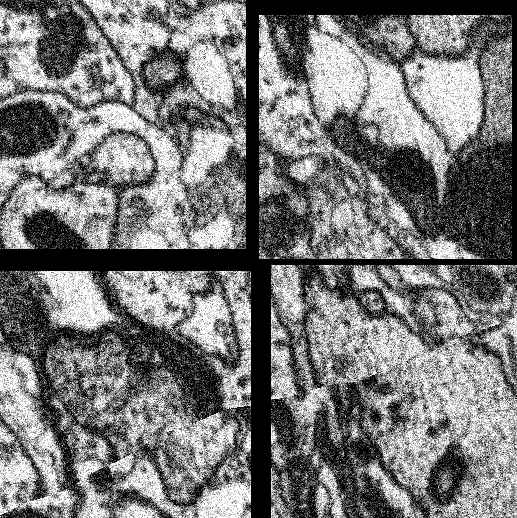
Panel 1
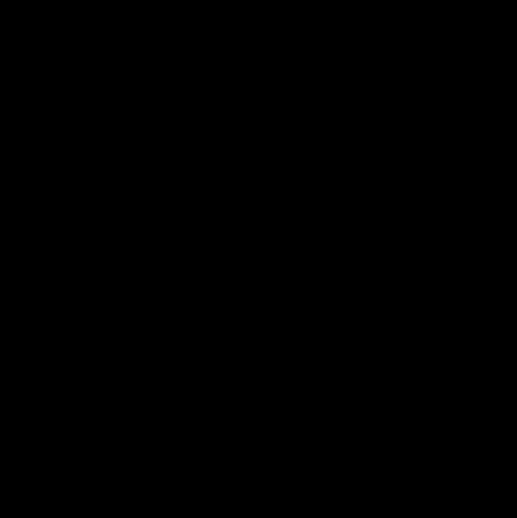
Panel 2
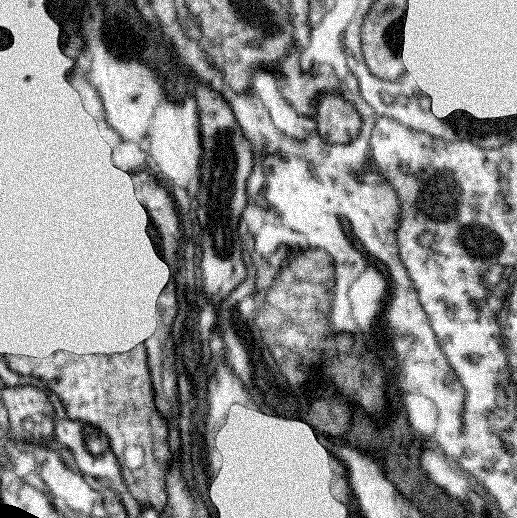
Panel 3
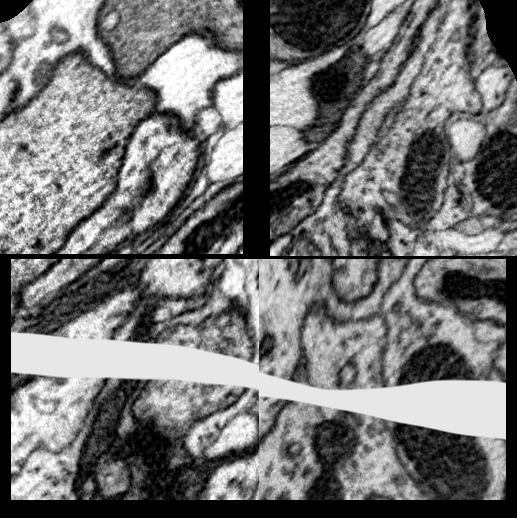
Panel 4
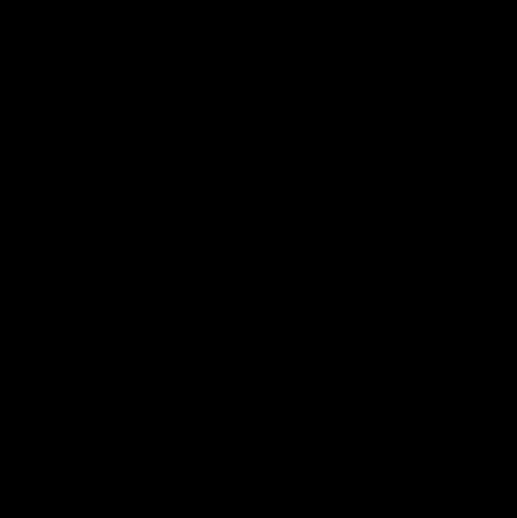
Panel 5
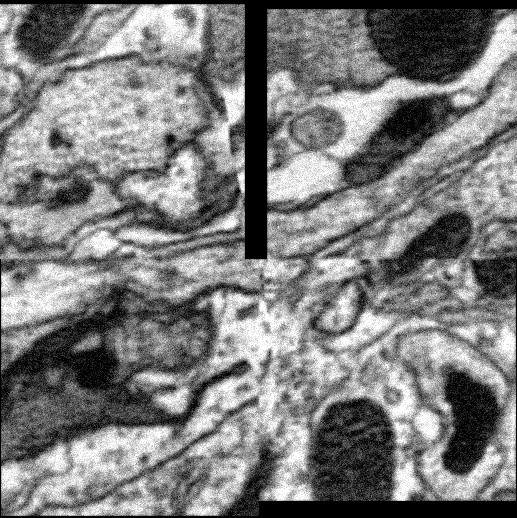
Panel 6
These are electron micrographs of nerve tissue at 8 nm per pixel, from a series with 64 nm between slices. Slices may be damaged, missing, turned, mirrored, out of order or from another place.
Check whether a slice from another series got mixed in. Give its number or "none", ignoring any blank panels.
none

